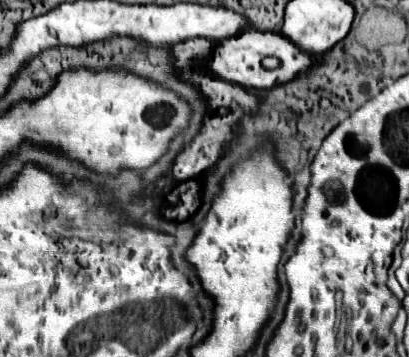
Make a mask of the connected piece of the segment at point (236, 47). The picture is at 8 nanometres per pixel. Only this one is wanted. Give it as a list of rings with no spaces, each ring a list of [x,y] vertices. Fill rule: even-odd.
[[[247,30],[247,32],[241,32],[239,36],[233,36],[233,38],[227,38],[219,44],[215,44],[213,52],[203,60],[203,70],[217,76],[219,80],[225,80],[225,82],[235,82],[235,84],[241,84],[245,88],[257,88],[257,90],[269,90],[277,84],[283,84],[283,82],[289,82],[291,78],[295,78],[301,70],[307,70],[307,68],[313,68],[317,62],[317,58],[309,58],[305,52],[301,52],[295,44],[291,44],[285,36],[277,34],[277,32],[255,32],[255,30]],[[263,58],[277,58],[281,64],[273,70],[267,70],[261,66],[261,60]]]

